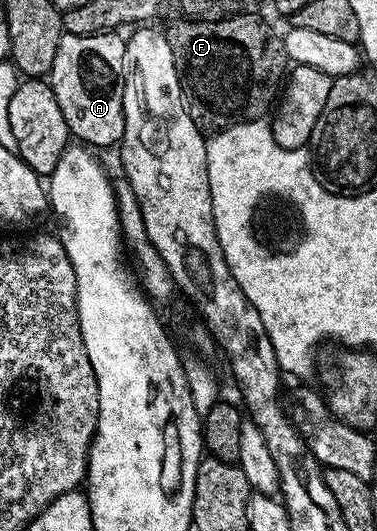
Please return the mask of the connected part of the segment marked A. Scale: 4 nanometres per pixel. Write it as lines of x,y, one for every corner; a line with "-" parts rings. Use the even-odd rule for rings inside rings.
116,32
107,34
95,34
94,36
74,36
73,34
63,34
58,44
58,52
54,55
54,64
50,75
50,85
54,96
58,100
58,108
62,108
62,116
66,116
69,135
77,143
83,144
88,148
97,148
96,146
115,147
124,139
124,43
123,37

